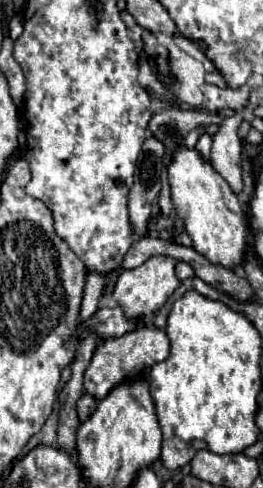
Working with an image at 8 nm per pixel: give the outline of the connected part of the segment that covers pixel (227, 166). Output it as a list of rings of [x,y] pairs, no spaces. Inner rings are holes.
[[[227,116],[221,120],[219,130],[213,134],[211,148],[211,166],[229,182],[233,192],[243,190],[241,178],[241,138],[237,136],[237,128],[243,118]]]

